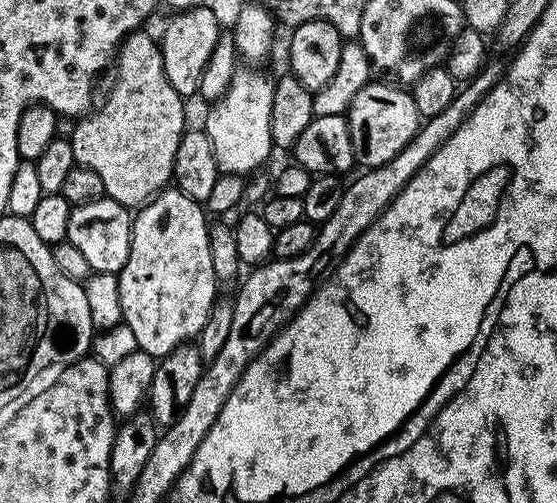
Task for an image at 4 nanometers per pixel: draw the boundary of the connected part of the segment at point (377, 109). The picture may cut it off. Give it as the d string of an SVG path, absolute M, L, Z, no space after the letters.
M382 82L386 83L366 83L352 98L349 110L345 113L346 124L350 126L354 162L362 169L379 167L392 161L392 157L396 157L400 149L404 149L404 145L412 141L420 126L420 116L413 94L393 82Z

